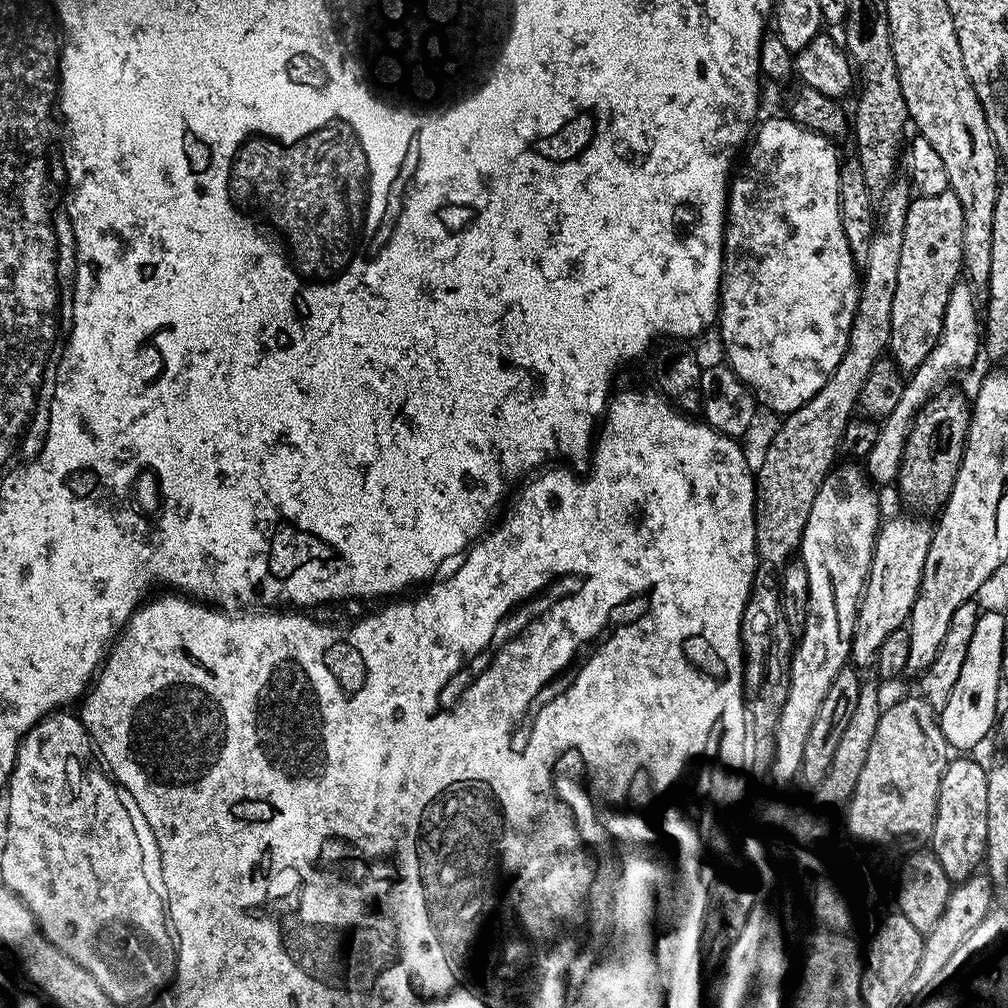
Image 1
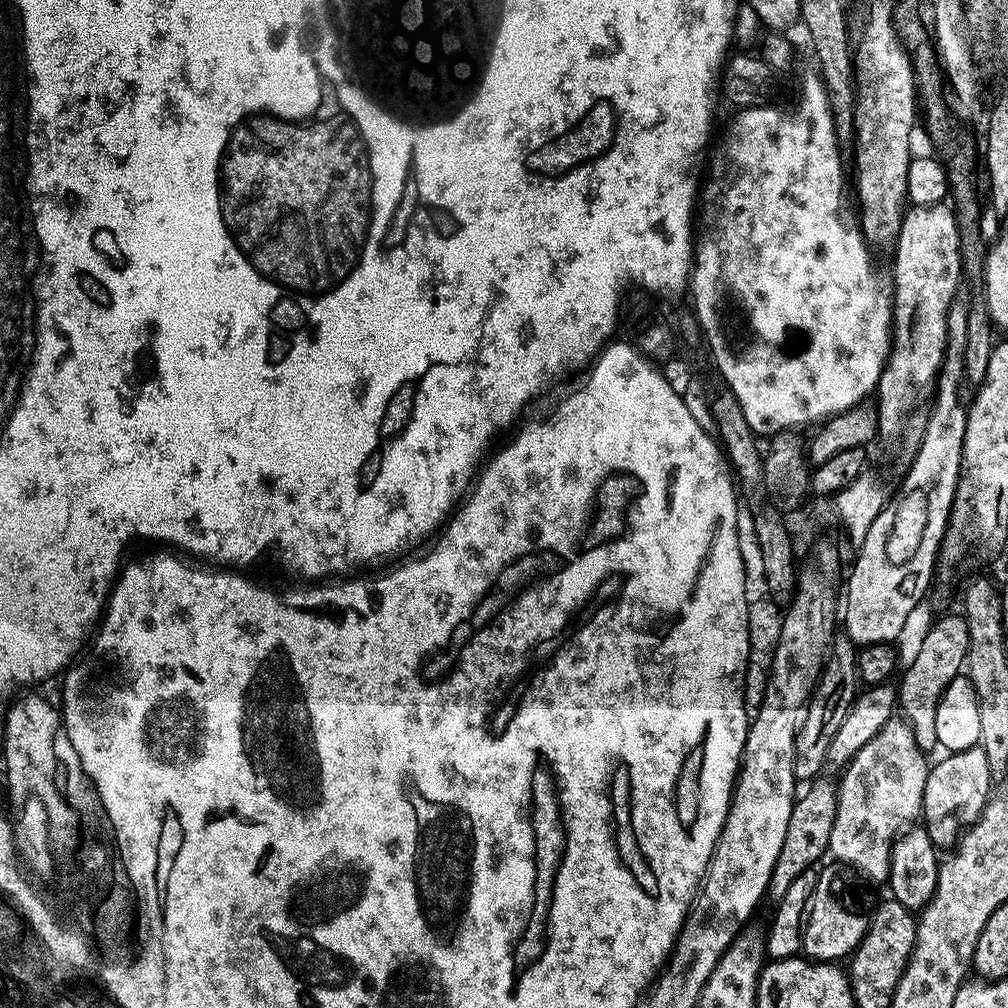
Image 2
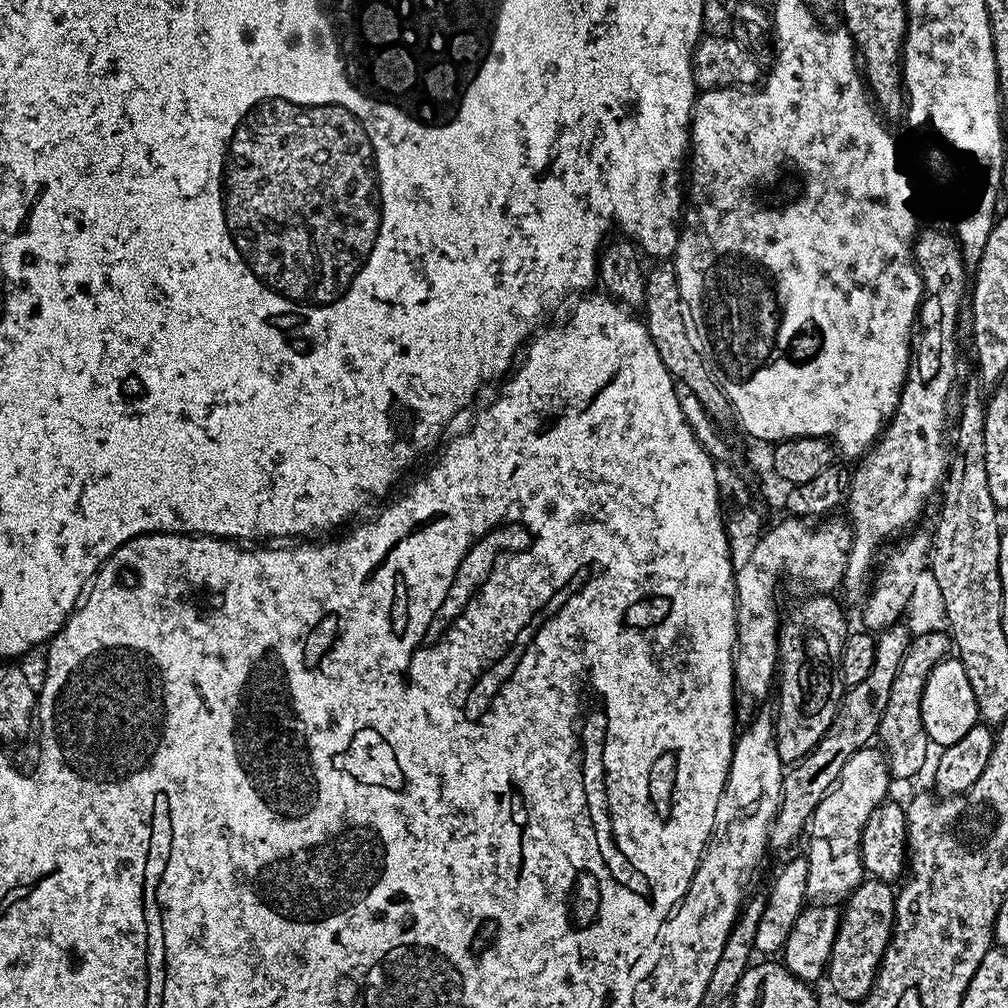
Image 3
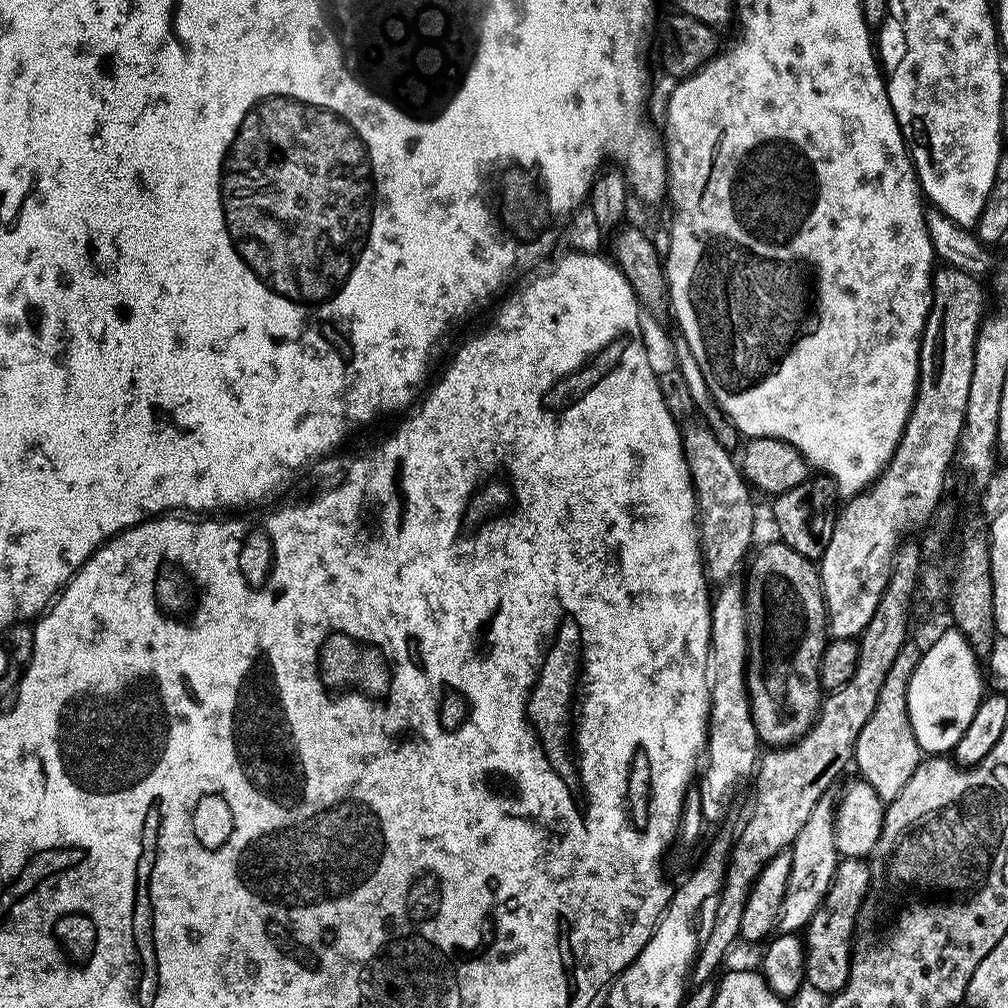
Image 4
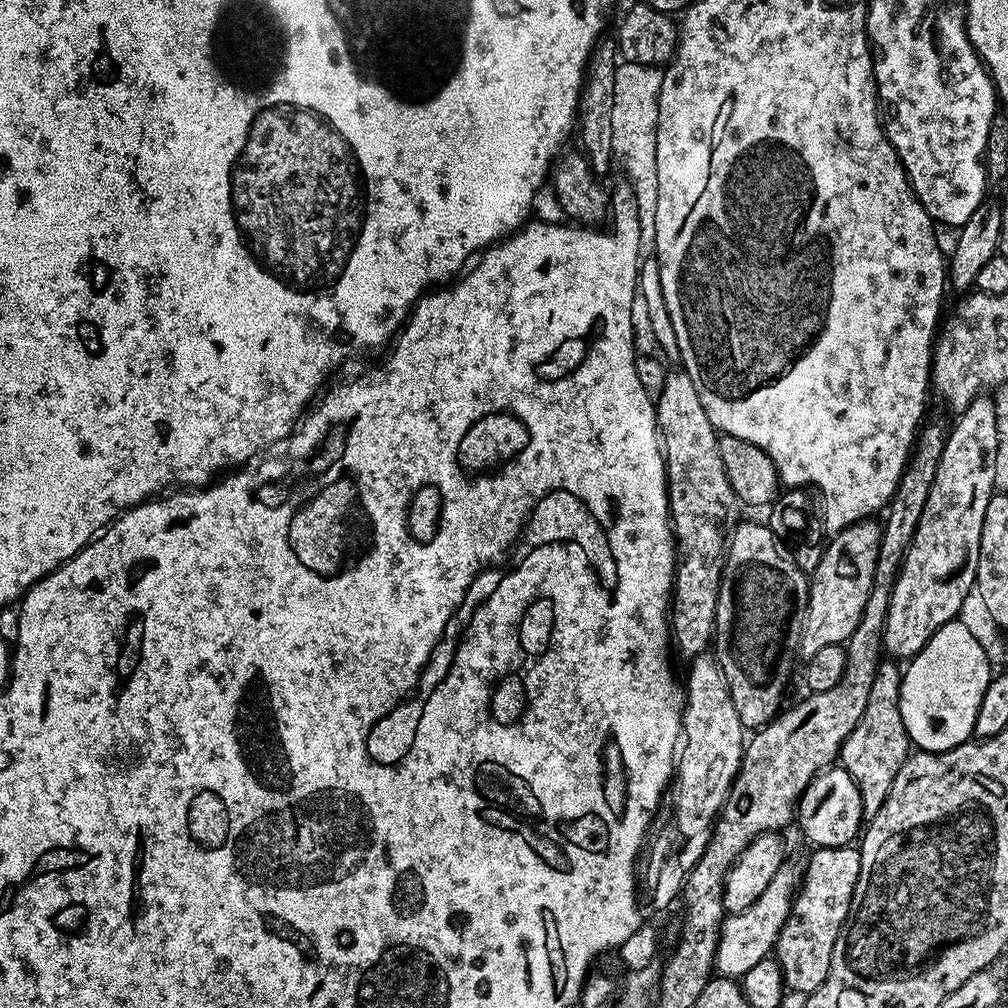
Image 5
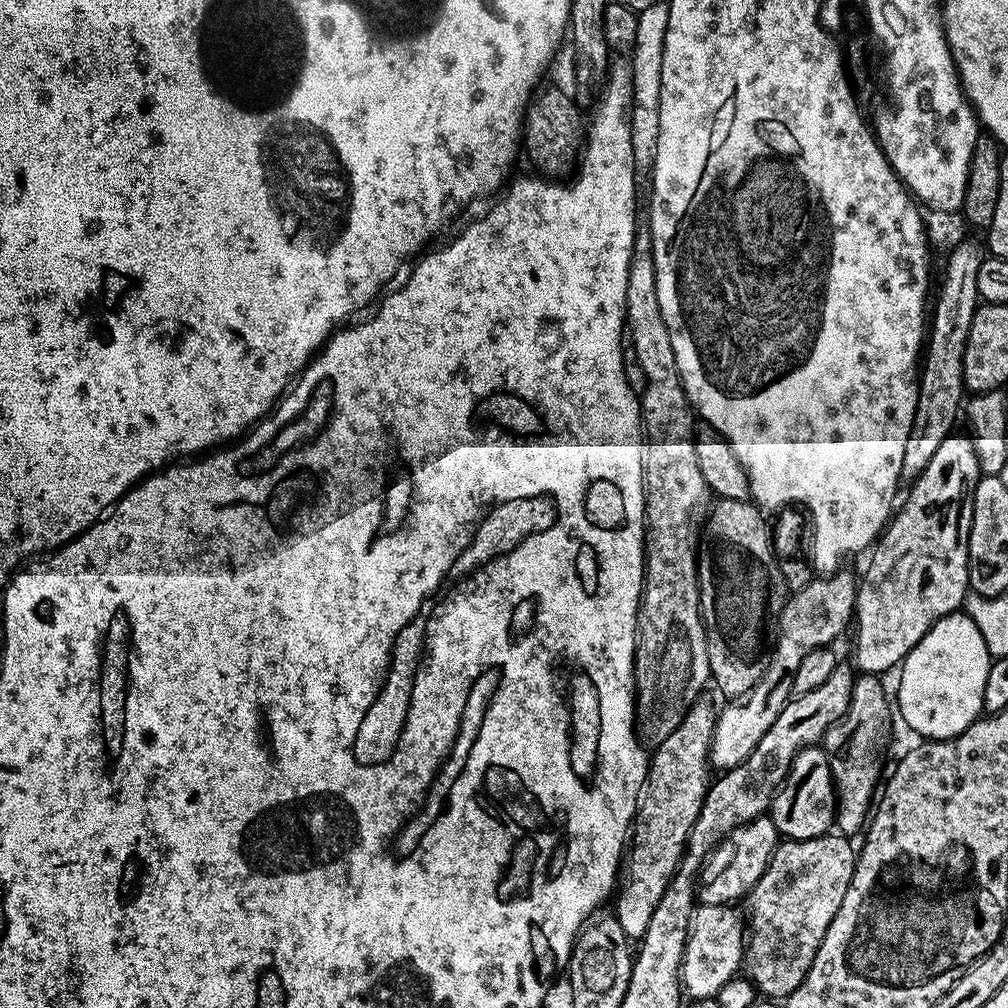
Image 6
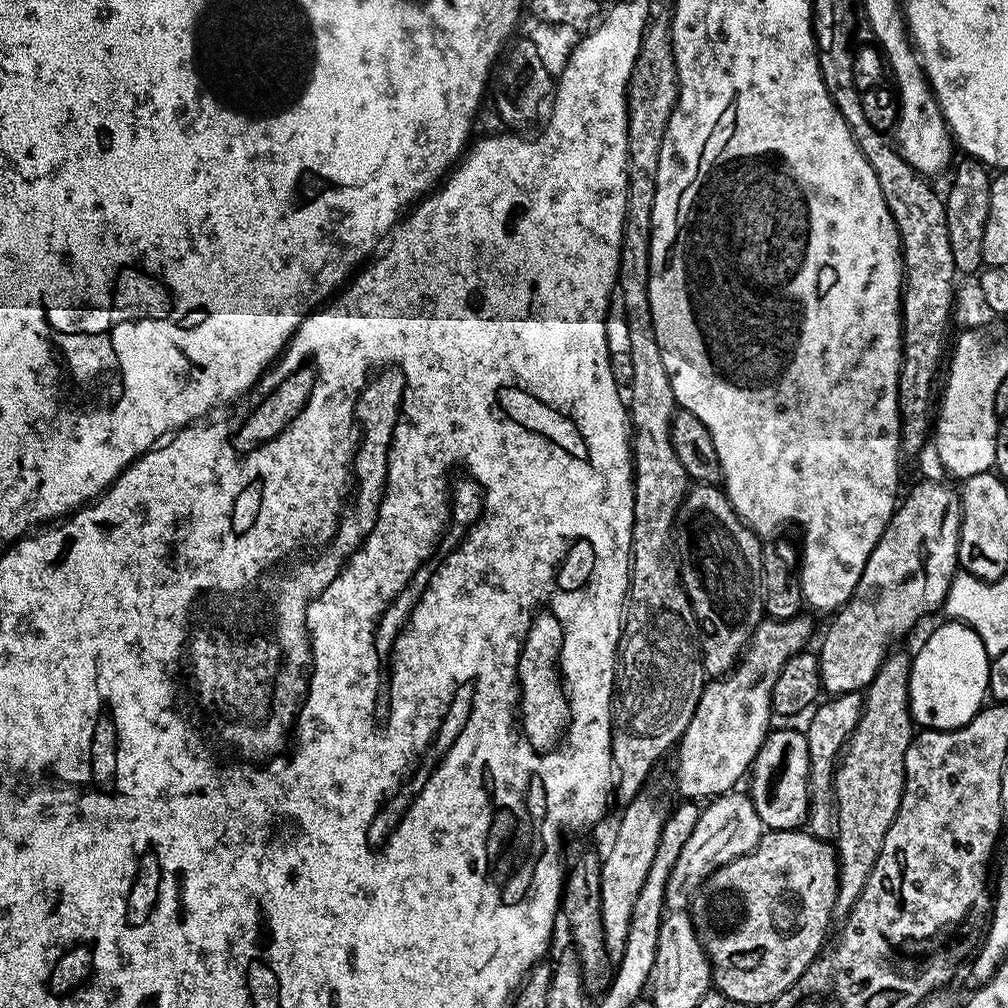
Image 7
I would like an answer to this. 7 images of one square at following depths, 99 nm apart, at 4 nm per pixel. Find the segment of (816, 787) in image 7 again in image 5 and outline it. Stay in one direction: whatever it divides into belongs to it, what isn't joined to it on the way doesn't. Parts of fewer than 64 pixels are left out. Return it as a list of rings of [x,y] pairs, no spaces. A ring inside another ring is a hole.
[[[881,659],[874,674],[874,686],[870,686],[870,702],[866,702],[866,714],[862,714],[858,726],[854,726],[850,738],[846,738],[846,742],[840,747],[838,757],[839,763],[858,786],[864,815],[868,818],[882,810],[882,802],[886,802],[898,770],[910,755],[910,741],[900,709],[902,668],[896,664],[899,663],[895,659]]]

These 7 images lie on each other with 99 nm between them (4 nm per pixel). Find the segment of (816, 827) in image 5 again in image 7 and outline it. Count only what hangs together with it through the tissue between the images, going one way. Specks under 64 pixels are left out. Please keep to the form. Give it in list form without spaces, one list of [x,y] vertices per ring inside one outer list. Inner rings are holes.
[[[782,728],[771,729],[758,750],[747,781],[747,795],[752,797],[754,810],[762,818],[765,829],[799,829],[808,820],[808,775],[810,774],[809,740],[805,731]]]

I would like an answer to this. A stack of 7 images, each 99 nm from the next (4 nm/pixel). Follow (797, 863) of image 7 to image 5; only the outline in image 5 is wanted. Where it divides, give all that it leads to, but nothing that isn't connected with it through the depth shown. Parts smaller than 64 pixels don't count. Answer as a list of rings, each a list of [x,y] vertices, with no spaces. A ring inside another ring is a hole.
[[[856,846],[816,848],[802,872],[802,883],[792,902],[792,909],[776,940],[774,959],[780,964],[784,983],[801,994],[818,990],[830,974],[834,942],[848,917],[854,886],[860,873],[860,850]]]

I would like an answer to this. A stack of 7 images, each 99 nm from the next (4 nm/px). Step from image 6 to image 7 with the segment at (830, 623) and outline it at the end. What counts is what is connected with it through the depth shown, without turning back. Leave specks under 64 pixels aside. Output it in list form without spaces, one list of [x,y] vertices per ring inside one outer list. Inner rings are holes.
[[[801,614],[789,620],[761,619],[752,629],[752,638],[744,649],[737,665],[727,676],[712,678],[704,685],[694,716],[690,724],[681,734],[675,745],[676,752],[676,788],[684,798],[715,798],[731,792],[737,787],[740,779],[743,781],[749,775],[752,762],[758,750],[763,746],[764,739],[770,731],[771,720],[774,720],[772,710],[772,691],[774,682],[782,670],[782,666],[791,656],[805,651],[804,644],[812,636],[812,620],[807,614]]]

